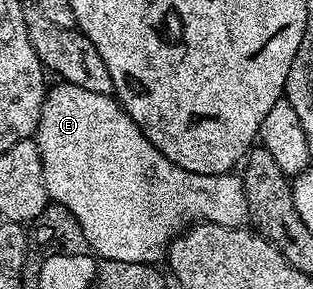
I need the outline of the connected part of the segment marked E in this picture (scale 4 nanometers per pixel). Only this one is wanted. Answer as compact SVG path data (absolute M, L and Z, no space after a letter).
M62 80L54 83L56 86L46 91L43 95L43 107L39 117L39 126L33 135L33 141L39 145L41 152L41 164L45 172L45 188L47 197L54 205L63 206L75 217L85 240L91 246L92 251L100 259L108 258L111 262L131 262L130 264L156 264L162 263L172 242L183 233L184 230L201 222L216 222L219 226L229 226L239 228L248 221L247 201L243 191L243 180L238 173L228 172L225 174L198 174L189 172L173 160L169 160L154 146L149 139L141 132L141 128L127 113L112 95L102 94L101 92L89 92L86 88L77 88L77 84L69 84Z

